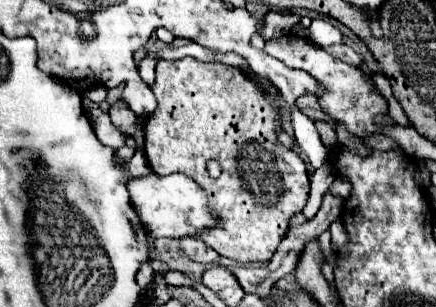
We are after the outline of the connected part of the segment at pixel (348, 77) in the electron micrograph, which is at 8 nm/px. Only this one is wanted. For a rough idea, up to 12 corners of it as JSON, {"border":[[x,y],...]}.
{"border":[[297,34],[267,54],[309,72],[327,92],[321,108],[363,138],[385,120],[387,100],[361,68]]}

